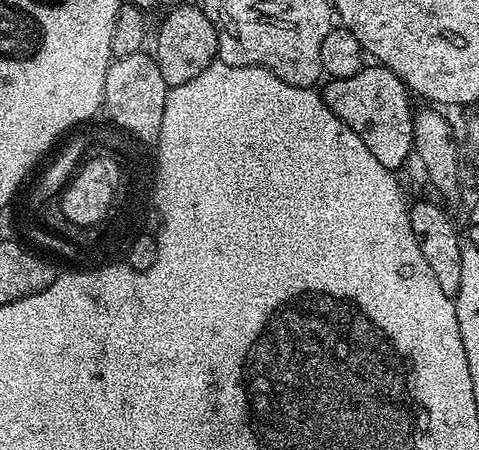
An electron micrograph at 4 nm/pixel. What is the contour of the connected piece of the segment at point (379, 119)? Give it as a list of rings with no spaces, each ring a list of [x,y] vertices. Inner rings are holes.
[[[366,66],[358,74],[341,80],[329,79],[323,85],[322,95],[326,106],[366,142],[366,150],[386,166],[386,170],[395,173],[413,155],[412,147],[412,108],[413,97],[408,87],[396,77],[389,68]]]

